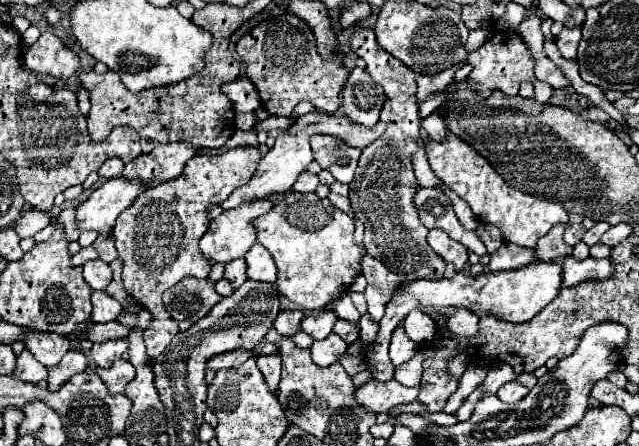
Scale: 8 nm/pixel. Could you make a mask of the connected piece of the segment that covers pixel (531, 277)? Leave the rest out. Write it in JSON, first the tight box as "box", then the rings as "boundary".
{"box":[367,261,561,381],"boundary":[[[537,261],[537,263],[531,263],[531,265],[527,265],[523,269],[515,269],[515,271],[501,271],[501,273],[483,271],[477,277],[455,273],[453,277],[445,277],[439,281],[423,279],[423,281],[405,283],[405,287],[401,291],[397,291],[393,301],[387,305],[385,315],[379,323],[377,339],[373,341],[371,349],[367,349],[367,369],[371,371],[371,375],[377,381],[389,381],[393,377],[395,367],[389,359],[391,335],[393,335],[395,327],[399,325],[399,321],[403,321],[407,317],[407,313],[415,307],[419,307],[421,311],[425,311],[425,309],[437,311],[441,307],[455,305],[455,307],[467,307],[477,315],[493,315],[493,317],[509,321],[509,323],[527,323],[559,295],[559,289],[561,289],[561,265],[545,263],[545,261]]]}

